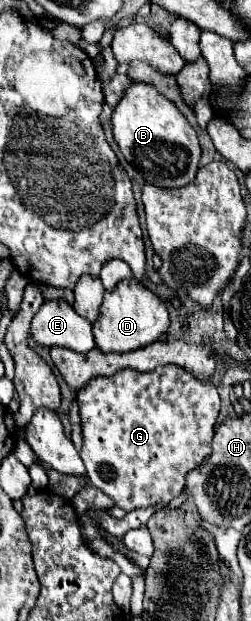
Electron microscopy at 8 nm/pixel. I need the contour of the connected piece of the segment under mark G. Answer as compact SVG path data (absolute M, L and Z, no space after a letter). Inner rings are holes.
M165 364L151 372L121 370L113 376L91 380L87 388L77 392L83 448L81 458L91 484L107 494L115 506L125 512L149 506L167 506L185 488L185 476L211 454L213 426L219 414L219 394L209 380L199 380L183 366Z

